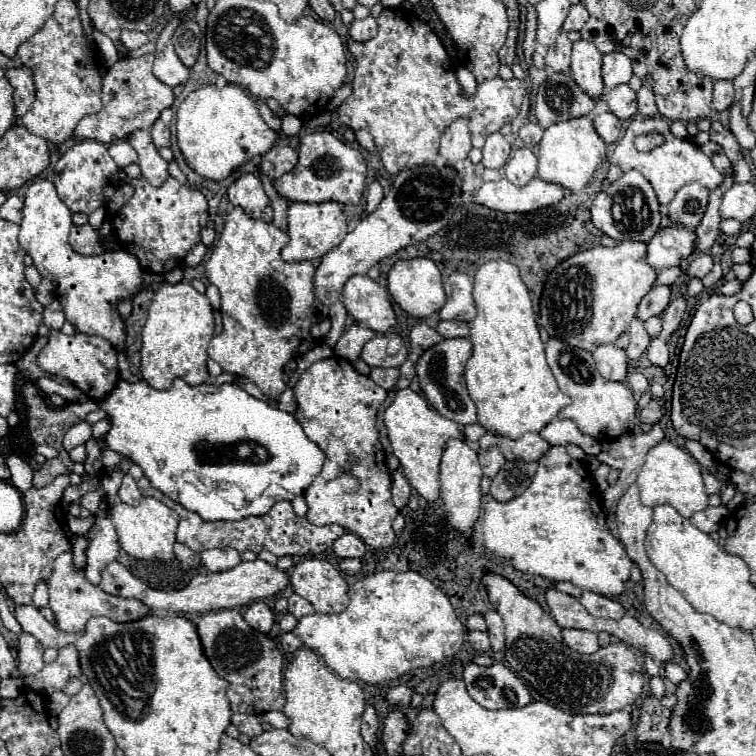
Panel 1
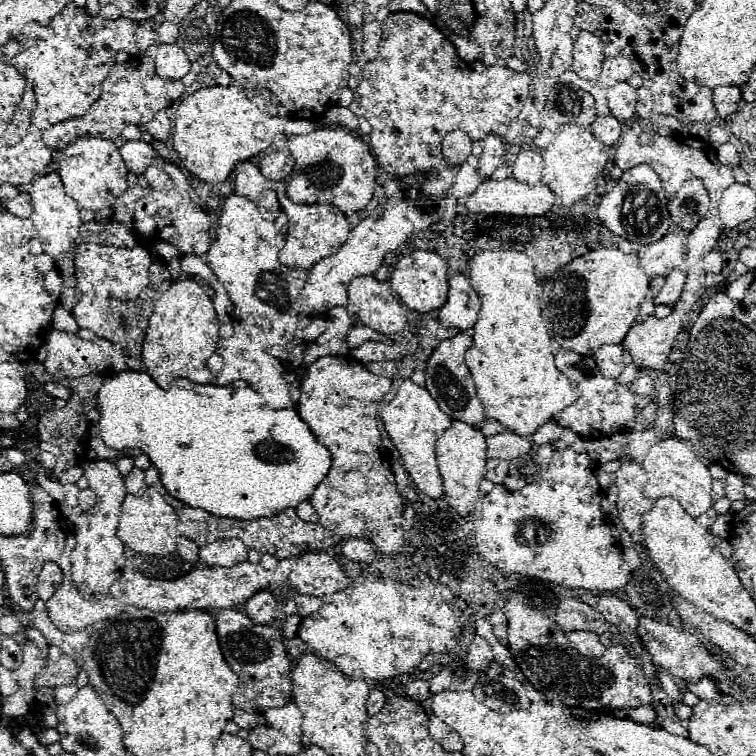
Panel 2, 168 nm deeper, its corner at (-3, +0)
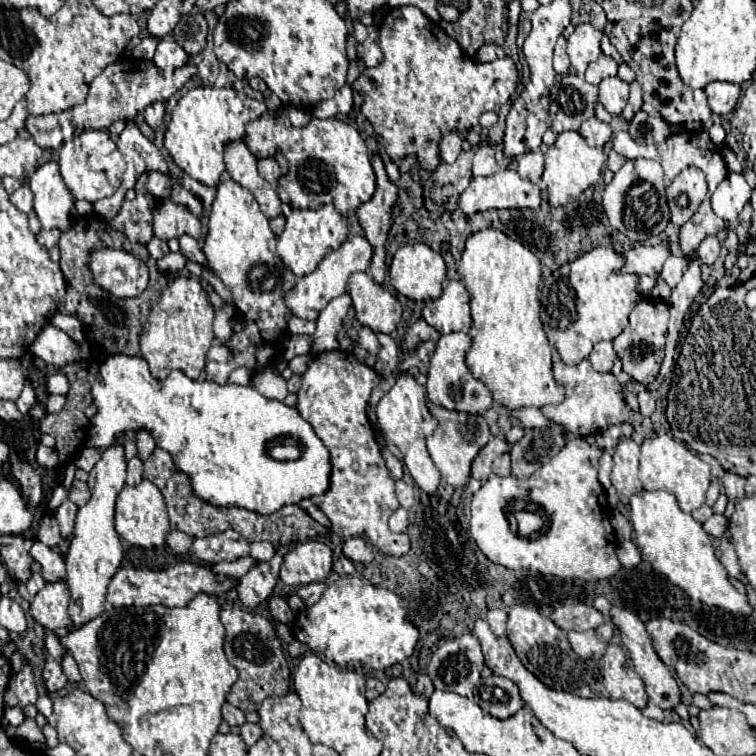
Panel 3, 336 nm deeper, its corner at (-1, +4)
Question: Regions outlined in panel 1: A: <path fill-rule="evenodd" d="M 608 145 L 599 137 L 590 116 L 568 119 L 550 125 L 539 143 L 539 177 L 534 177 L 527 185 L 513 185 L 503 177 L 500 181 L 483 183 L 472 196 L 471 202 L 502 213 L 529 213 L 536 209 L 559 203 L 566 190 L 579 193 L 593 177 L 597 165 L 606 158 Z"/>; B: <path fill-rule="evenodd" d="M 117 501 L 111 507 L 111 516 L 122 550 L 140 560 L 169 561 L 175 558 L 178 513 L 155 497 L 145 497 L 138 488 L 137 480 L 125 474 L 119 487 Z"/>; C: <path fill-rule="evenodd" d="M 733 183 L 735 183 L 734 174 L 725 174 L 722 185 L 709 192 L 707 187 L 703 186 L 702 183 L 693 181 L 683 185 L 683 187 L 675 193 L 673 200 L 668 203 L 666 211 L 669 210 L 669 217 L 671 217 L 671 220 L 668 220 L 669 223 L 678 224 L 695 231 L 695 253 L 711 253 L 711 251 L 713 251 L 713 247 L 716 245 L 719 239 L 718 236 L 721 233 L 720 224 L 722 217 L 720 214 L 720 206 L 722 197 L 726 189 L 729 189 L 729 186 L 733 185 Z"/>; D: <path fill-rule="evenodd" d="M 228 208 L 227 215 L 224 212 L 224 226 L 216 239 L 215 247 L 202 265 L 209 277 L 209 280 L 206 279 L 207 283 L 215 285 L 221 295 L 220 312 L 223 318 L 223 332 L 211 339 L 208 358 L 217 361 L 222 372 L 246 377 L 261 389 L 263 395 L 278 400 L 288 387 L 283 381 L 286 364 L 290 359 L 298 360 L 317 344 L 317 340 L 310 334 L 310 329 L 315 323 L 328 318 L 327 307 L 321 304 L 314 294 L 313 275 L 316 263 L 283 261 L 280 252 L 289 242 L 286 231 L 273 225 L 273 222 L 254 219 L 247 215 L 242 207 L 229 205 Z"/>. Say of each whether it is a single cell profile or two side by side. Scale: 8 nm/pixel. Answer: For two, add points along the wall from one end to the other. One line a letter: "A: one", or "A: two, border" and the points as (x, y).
A: two, border (538, 178), (555, 182), (564, 189)
B: two, border (144, 496), (136, 505), (118, 500)
C: two, border (710, 192), (704, 212), (694, 230)
D: one

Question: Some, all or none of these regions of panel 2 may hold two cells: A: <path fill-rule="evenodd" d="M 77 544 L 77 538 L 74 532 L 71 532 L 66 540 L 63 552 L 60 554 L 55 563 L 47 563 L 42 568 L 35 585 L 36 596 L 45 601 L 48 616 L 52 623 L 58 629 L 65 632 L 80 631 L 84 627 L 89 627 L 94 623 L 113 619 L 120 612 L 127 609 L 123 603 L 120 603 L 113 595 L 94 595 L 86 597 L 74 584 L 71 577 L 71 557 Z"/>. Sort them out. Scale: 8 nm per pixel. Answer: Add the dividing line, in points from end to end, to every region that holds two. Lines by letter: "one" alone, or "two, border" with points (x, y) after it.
A: two, border (55, 563), (60, 569), (61, 577), (47, 601)

